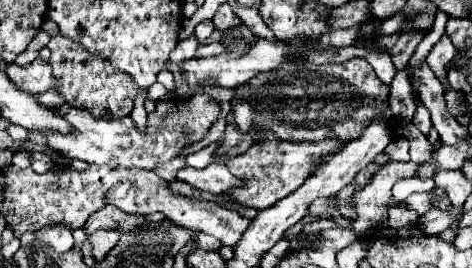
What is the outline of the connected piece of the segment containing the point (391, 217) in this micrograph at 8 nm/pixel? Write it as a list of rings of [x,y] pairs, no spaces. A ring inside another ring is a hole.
[[[392,207],[388,210],[387,224],[391,228],[401,228],[401,226],[413,226],[417,224],[419,214],[413,210],[401,210],[401,208]]]

